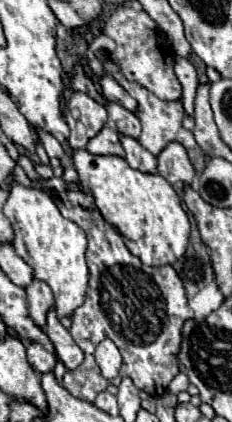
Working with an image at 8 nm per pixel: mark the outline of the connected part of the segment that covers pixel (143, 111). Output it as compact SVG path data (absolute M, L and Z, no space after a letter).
M100 49L100 55L104 55L104 59L102 59L104 69L110 73L110 65L114 65L112 77L114 77L114 79L136 99L136 103L138 103L136 115L138 115L138 119L140 119L140 123L142 123L142 135L140 135L140 139L138 139L140 145L146 147L152 155L158 155L170 141L178 141L178 143L184 145L184 149L188 151L188 157L190 157L190 161L192 161L196 173L200 173L200 171L206 167L206 155L204 155L204 151L200 151L200 145L196 143L192 131L184 129L184 125L182 125L182 117L184 117L182 99L176 99L176 101L162 101L162 99L158 99L156 95L152 95L152 93L150 93L148 89L144 89L142 85L130 83L128 79L124 79L124 75L120 75L120 67L116 67L116 59L112 59L112 55L108 55L108 51Z

